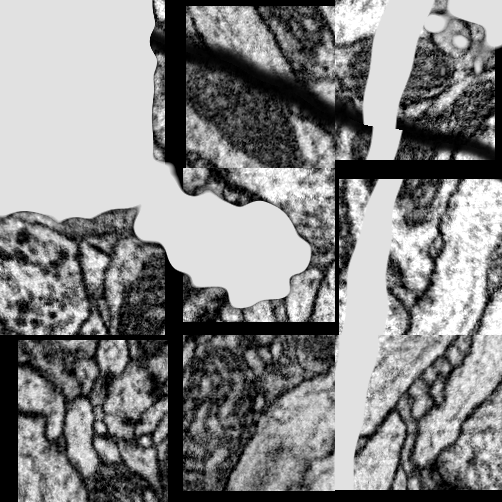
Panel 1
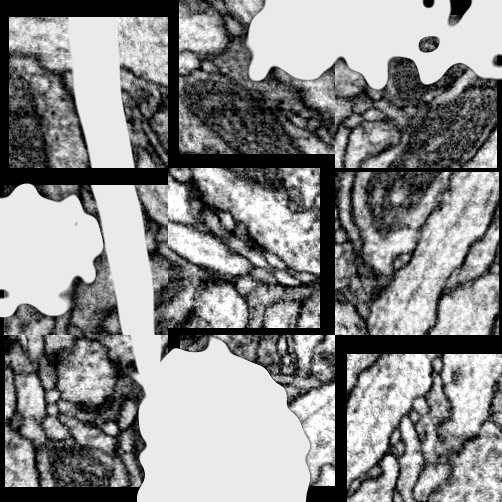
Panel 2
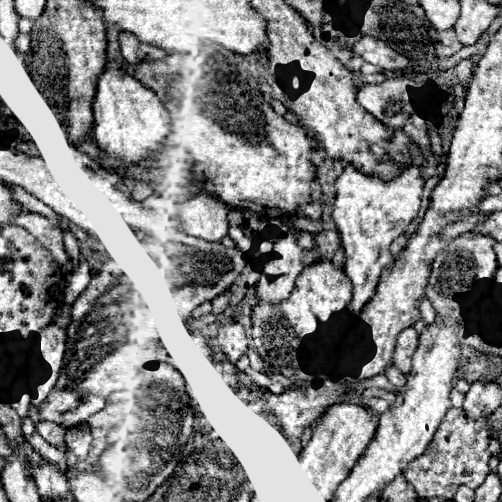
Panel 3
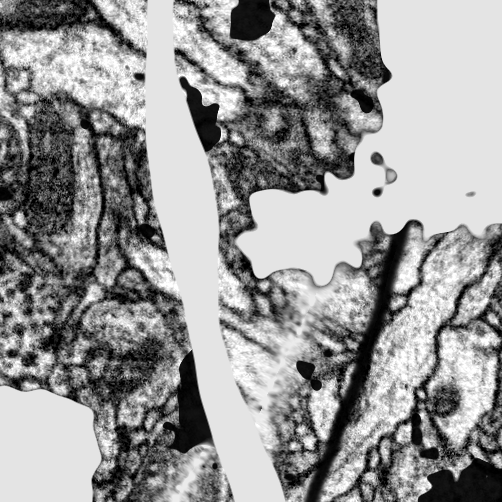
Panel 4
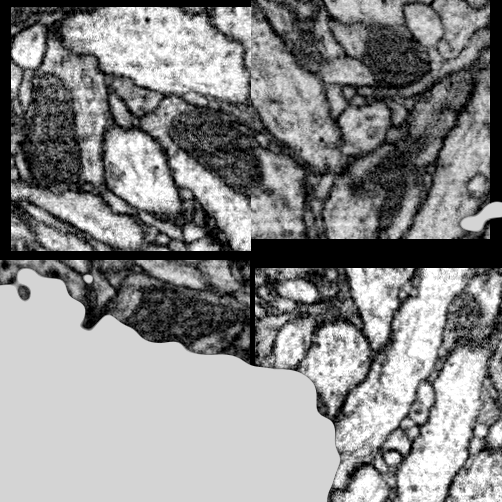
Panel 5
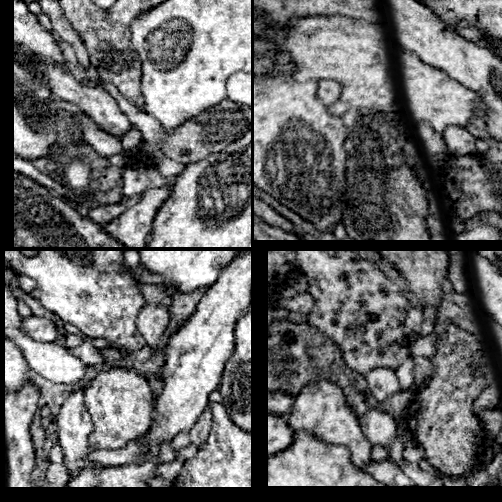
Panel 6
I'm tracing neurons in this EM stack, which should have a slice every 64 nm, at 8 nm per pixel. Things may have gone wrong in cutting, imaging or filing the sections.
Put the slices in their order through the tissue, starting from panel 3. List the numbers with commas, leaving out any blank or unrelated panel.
3, 5, 1, 2, 4, 6

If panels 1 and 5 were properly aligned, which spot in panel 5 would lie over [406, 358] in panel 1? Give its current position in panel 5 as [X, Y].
[376, 418]

